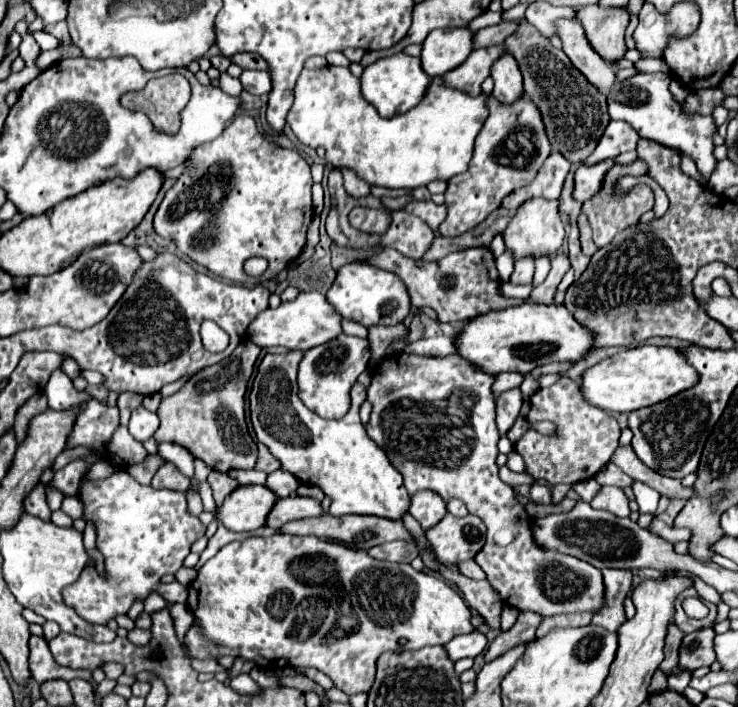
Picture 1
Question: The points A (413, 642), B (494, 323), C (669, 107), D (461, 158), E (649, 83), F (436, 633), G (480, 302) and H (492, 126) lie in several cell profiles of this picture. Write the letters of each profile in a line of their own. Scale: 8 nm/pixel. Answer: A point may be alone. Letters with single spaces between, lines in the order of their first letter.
A F
B
C E
D
G
H

